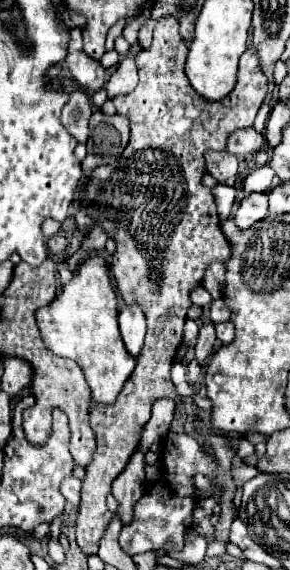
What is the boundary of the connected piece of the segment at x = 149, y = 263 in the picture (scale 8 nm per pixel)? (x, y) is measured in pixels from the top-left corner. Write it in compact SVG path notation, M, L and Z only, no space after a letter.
M163 16L153 32L153 44L147 50L141 50L135 60L139 68L139 84L133 92L125 96L115 96L113 104L117 108L117 114L127 116L131 122L131 140L123 154L107 166L99 166L93 176L85 184L85 208L91 220L105 228L107 236L117 242L117 252L111 260L111 274L115 278L117 290L123 296L125 302L139 302L145 316L147 316L147 336L141 350L141 356L137 356L137 366L129 380L125 382L121 394L117 396L117 402L113 406L101 406L91 404L91 428L97 434L97 450L87 466L87 476L83 480L81 490L81 506L77 514L77 544L87 554L97 554L99 538L103 536L111 512L105 504L107 494L111 492L111 484L117 478L117 474L125 468L129 456L133 454L139 432L143 424L151 416L151 404L159 398L177 398L177 388L171 382L171 364L175 360L177 348L183 342L183 324L185 314L189 306L193 304L189 294L195 286L201 284L205 276L205 268L213 262L227 262L231 256L231 246L227 238L221 232L217 206L211 190L207 190L201 180L205 176L205 152L209 150L225 150L227 138L239 130L239 128L251 128L253 120L257 116L259 106L265 100L267 94L267 78L261 72L257 64L255 50L247 50L239 60L237 70L237 84L231 90L225 100L211 102L197 92L193 92L193 86L189 84L183 66L185 66L187 46L179 36L179 22L173 16Z

